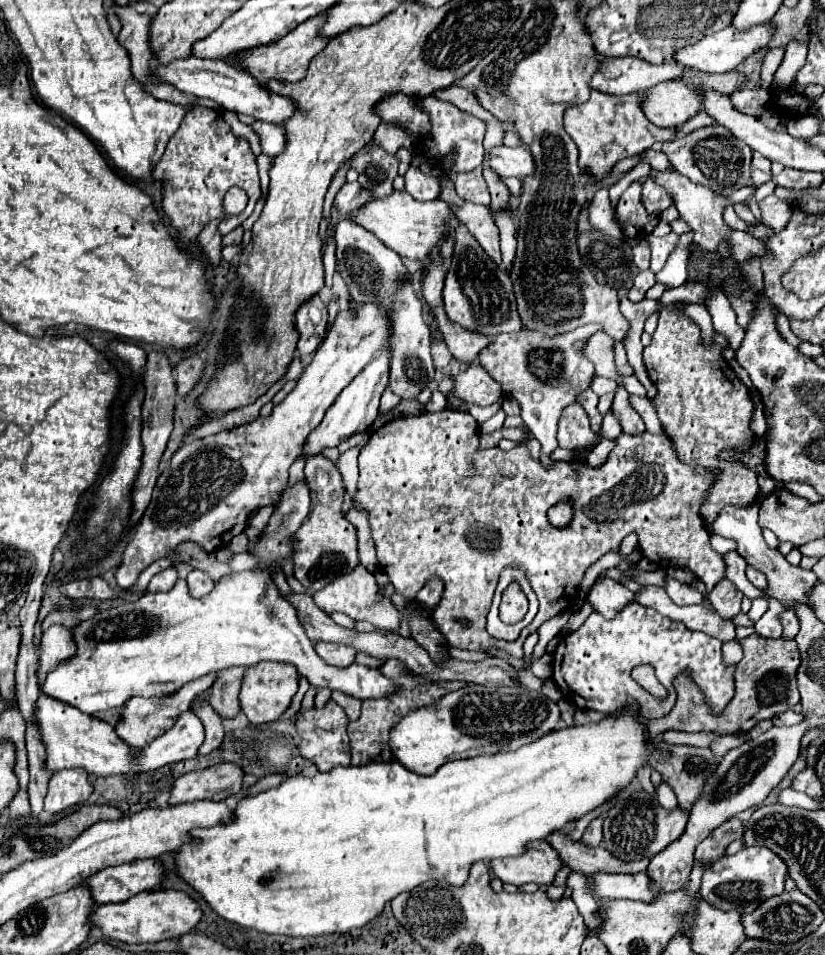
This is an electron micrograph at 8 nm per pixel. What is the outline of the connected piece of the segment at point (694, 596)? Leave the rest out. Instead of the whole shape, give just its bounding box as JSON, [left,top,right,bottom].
[666,577,702,605]

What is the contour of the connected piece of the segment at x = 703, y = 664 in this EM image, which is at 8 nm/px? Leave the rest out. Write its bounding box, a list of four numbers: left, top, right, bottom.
[552,603,734,719]

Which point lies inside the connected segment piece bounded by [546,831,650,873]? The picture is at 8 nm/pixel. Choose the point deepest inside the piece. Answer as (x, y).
(575, 854)

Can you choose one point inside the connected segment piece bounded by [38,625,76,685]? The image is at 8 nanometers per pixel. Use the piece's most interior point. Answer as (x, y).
(57, 645)

